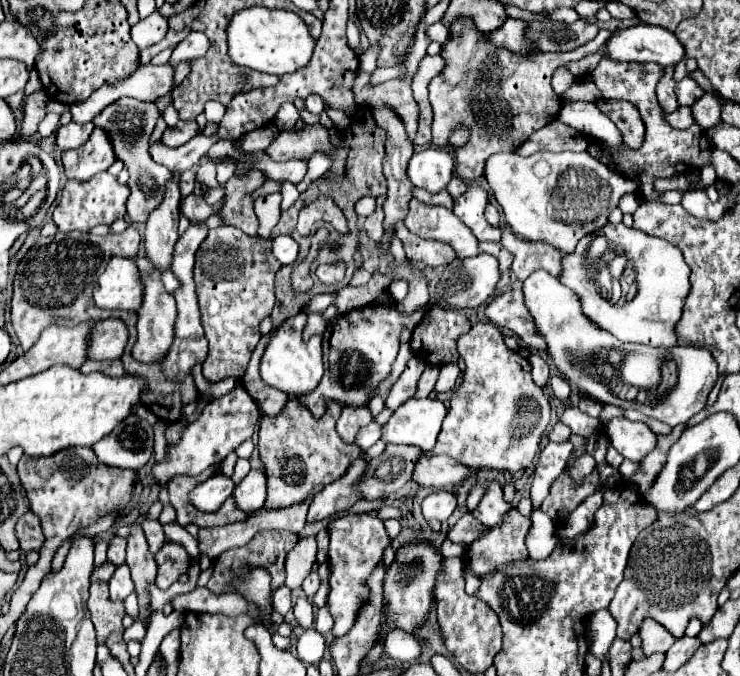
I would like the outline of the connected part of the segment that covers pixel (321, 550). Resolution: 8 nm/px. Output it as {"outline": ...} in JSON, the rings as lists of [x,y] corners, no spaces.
{"outline":[[[326,529],[320,531],[317,536],[318,554],[317,563],[322,564],[327,560],[327,552],[329,546],[329,534]]]}

